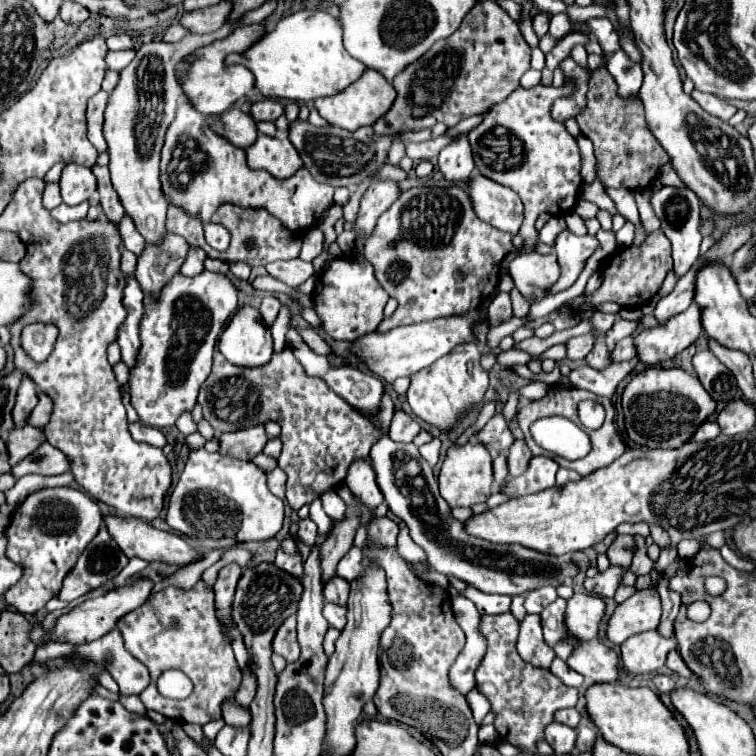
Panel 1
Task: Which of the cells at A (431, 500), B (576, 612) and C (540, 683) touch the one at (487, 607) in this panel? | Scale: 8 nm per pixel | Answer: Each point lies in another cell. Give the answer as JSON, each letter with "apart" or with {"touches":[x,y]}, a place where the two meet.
{"A":{"touches":[489,592]},"B":"apart","C":{"touches":[496,614]}}

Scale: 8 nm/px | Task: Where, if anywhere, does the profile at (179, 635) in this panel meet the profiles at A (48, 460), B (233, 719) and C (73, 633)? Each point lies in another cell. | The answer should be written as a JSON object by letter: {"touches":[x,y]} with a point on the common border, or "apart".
{"A":"apart","B":{"touches":[223,703]},"C":{"touches":[130,611]}}

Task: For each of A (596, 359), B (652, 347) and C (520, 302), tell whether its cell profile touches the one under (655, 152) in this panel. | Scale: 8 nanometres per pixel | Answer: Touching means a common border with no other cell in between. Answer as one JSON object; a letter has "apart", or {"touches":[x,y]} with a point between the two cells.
{"A":"apart","B":"apart","C":"apart"}

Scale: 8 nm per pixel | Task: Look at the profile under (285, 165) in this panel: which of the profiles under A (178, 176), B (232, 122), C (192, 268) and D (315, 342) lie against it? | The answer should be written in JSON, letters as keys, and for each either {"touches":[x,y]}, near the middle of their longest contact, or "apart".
{"A":{"touches":[267,170]},"B":{"touches":[252,143]},"C":"apart","D":"apart"}

